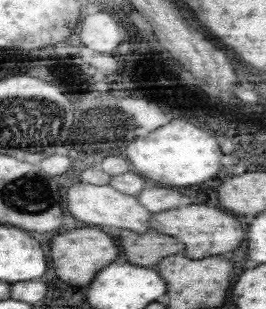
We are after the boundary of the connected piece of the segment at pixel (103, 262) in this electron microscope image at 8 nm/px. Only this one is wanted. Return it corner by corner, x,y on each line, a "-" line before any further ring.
82,227
82,229
70,229
62,235
56,235
50,241
50,259
54,259
54,267
56,267
56,275
70,283
70,285
90,285
90,281
96,277
96,273
100,269
105,269
107,265
114,263
118,257
118,245
114,243
114,239
96,229
96,227

